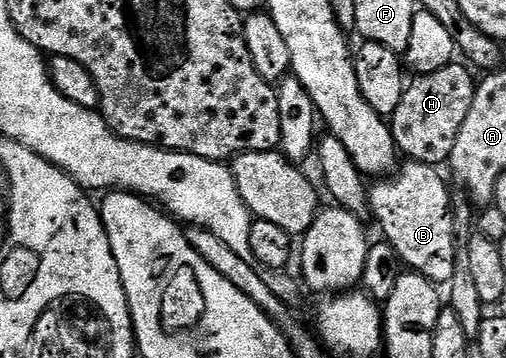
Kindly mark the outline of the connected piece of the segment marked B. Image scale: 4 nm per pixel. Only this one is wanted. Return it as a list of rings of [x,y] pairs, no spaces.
[[[416,160],[404,163],[390,178],[383,178],[379,184],[370,189],[369,212],[379,223],[379,228],[384,232],[386,243],[397,250],[404,265],[412,272],[420,272],[429,278],[436,286],[450,285],[455,269],[457,245],[455,243],[455,214],[453,211],[453,192],[447,189],[443,176],[434,164],[422,164]]]

